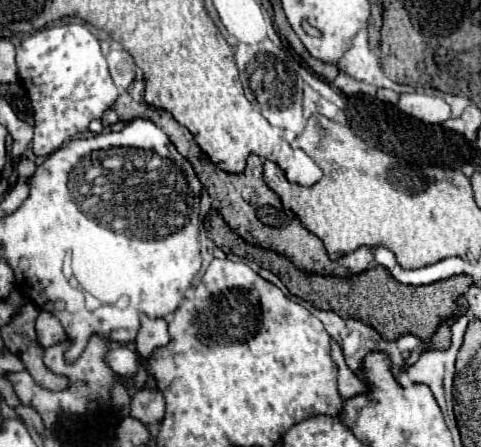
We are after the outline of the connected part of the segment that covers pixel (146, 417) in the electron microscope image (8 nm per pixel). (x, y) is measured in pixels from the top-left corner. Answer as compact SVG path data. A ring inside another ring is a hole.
M138 390L130 404L130 416L142 424L156 424L164 416L164 398L158 390Z

